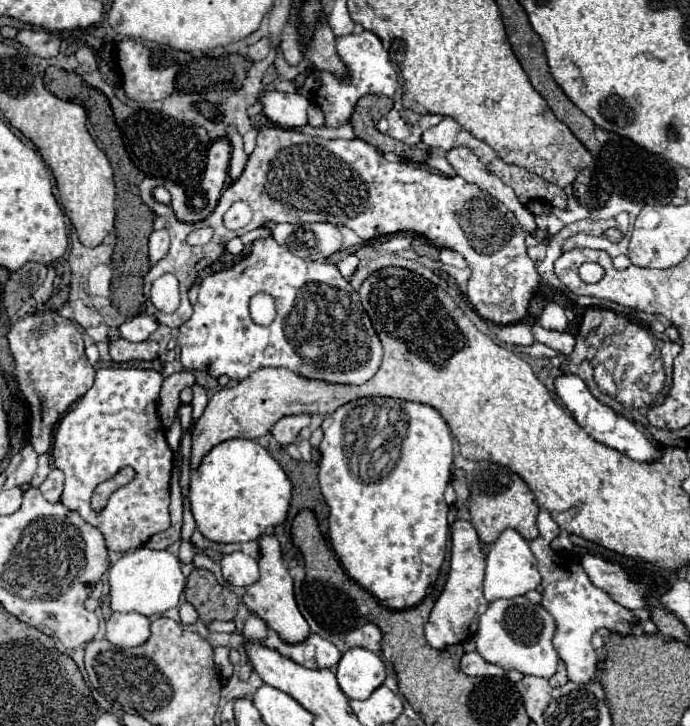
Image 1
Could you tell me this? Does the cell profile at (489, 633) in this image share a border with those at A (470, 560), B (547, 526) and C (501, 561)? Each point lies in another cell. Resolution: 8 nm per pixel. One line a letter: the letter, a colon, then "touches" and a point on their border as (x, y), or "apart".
A: touches (479, 619)
B: touches (556, 629)
C: touches (507, 598)

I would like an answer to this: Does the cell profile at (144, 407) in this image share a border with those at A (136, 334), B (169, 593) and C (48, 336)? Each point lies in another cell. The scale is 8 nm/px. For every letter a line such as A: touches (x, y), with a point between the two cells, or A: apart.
A: apart
B: touches (133, 549)
C: touches (69, 409)

